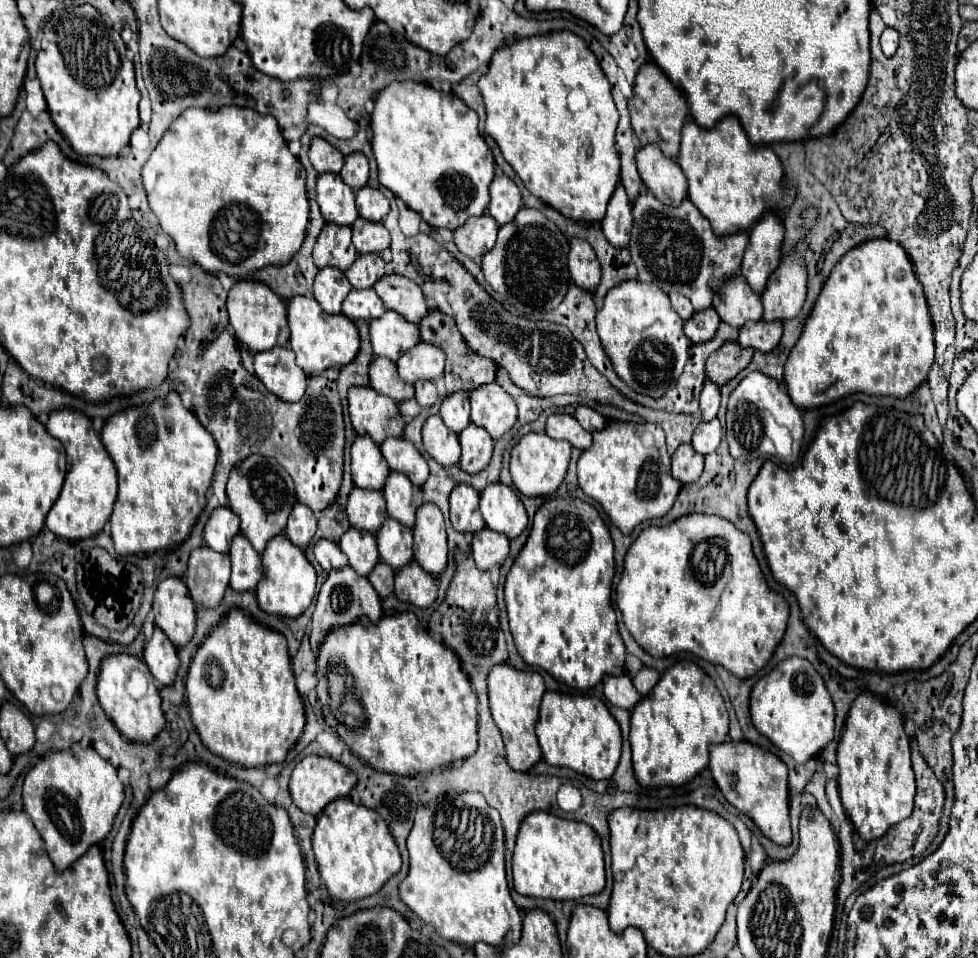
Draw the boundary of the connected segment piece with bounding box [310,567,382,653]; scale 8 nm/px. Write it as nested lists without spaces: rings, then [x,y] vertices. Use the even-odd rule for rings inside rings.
[[[352,567],[330,571],[322,589],[320,589],[316,611],[314,611],[314,617],[312,617],[312,633],[310,633],[312,651],[314,653],[318,651],[318,641],[322,641],[322,637],[332,627],[348,625],[350,621],[356,621],[358,617],[370,617],[370,621],[378,621],[382,617],[382,605],[380,605],[378,593],[370,585],[370,581],[366,577],[360,577]]]

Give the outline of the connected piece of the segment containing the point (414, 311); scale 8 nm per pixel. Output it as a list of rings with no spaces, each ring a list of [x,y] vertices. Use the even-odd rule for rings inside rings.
[[[384,275],[374,285],[374,291],[378,293],[386,309],[394,309],[412,323],[420,323],[420,319],[428,313],[424,295],[418,285],[402,275]]]

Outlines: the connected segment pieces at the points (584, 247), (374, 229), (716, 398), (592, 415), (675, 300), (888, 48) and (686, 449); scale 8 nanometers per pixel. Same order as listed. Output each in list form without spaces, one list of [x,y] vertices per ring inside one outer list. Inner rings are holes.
[[[574,237],[570,241],[568,269],[578,287],[592,291],[598,285],[600,265],[598,265],[598,257],[596,257],[594,249],[588,245],[588,241],[578,239],[578,237]]]
[[[356,219],[352,225],[352,243],[360,255],[380,253],[390,245],[390,233],[382,223]]]
[[[706,379],[702,395],[700,395],[700,411],[702,411],[702,419],[704,421],[710,421],[710,419],[714,419],[718,415],[720,401],[722,401],[720,385],[710,381],[710,379]]]
[[[578,405],[576,409],[574,409],[574,417],[578,419],[578,423],[586,429],[586,431],[598,431],[598,429],[602,429],[604,425],[606,425],[606,419],[600,415],[600,413],[596,413],[594,409],[590,409],[590,407],[586,407],[586,405]]]
[[[670,293],[670,301],[672,301],[672,309],[680,315],[680,319],[688,319],[688,317],[692,317],[692,313],[694,313],[694,307],[690,305],[690,301],[684,297],[684,295],[680,295],[680,293]]]
[[[886,27],[882,37],[880,37],[880,45],[882,45],[882,51],[886,57],[892,57],[898,49],[898,31],[892,29],[892,27]]]
[[[682,445],[672,455],[672,477],[680,483],[694,483],[704,471],[704,455],[696,453],[692,445]]]

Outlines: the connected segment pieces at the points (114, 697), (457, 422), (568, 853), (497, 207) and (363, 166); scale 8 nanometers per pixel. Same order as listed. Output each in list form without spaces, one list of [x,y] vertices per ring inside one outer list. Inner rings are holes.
[[[116,653],[108,655],[100,663],[98,671],[98,683],[96,683],[96,693],[102,709],[106,715],[112,719],[112,723],[118,727],[118,731],[138,743],[148,743],[164,729],[164,713],[160,709],[160,695],[158,687],[154,683],[154,677],[150,675],[148,665],[144,663],[142,657],[126,655],[126,653]]]
[[[454,391],[450,393],[440,407],[440,417],[444,419],[446,427],[452,429],[454,433],[460,433],[464,427],[470,423],[470,403],[468,403],[468,393],[464,391]]]
[[[534,811],[522,819],[512,855],[512,877],[514,889],[520,895],[556,901],[596,895],[606,883],[600,837],[594,829],[578,821],[566,821],[546,811]]]
[[[496,175],[490,185],[490,215],[500,223],[506,225],[514,219],[518,209],[522,207],[520,189],[508,175]]]
[[[350,153],[344,159],[344,167],[340,171],[344,183],[348,183],[354,191],[368,183],[368,159],[362,153]]]

